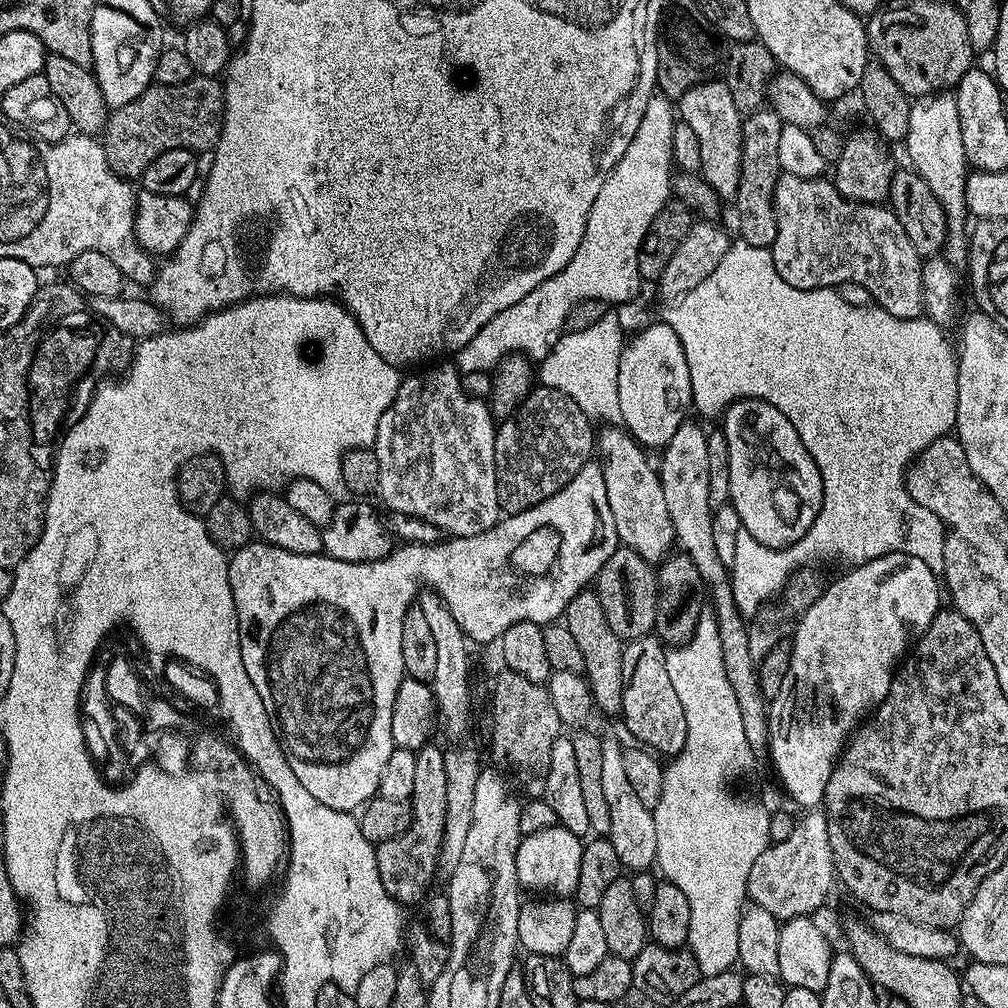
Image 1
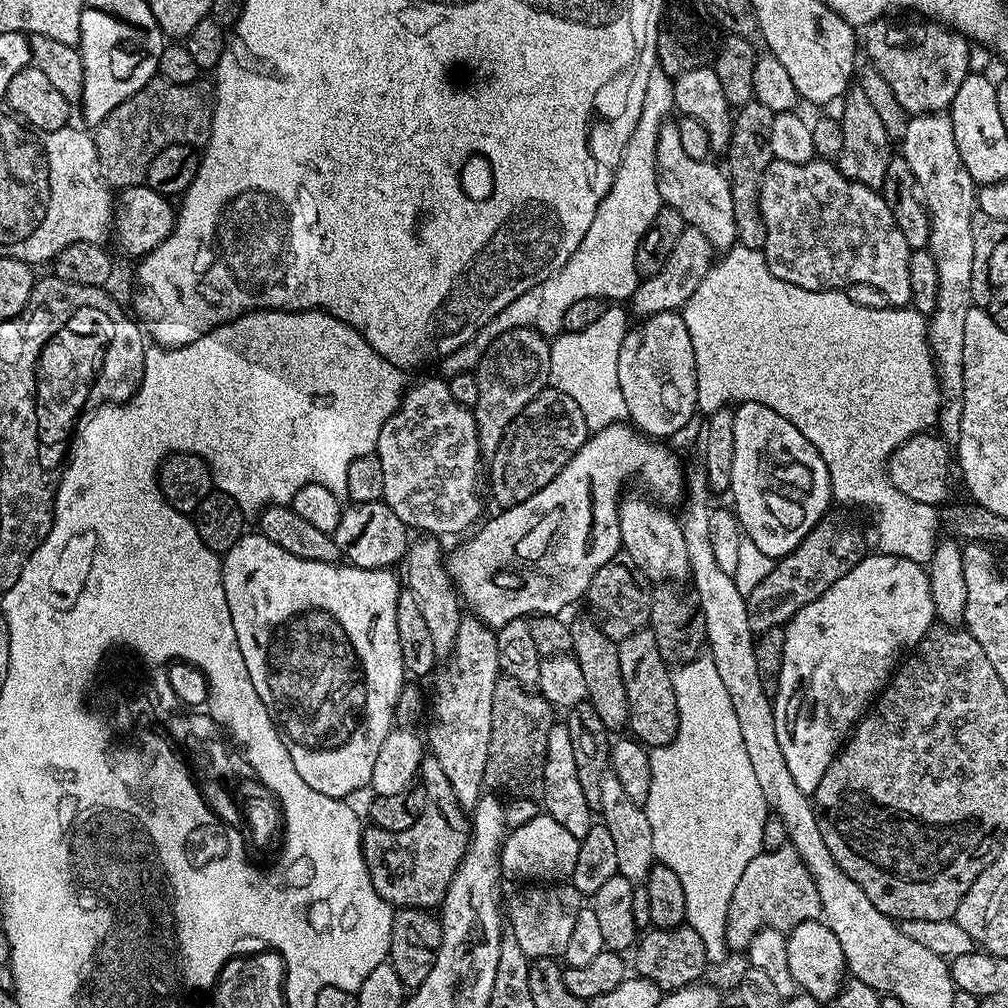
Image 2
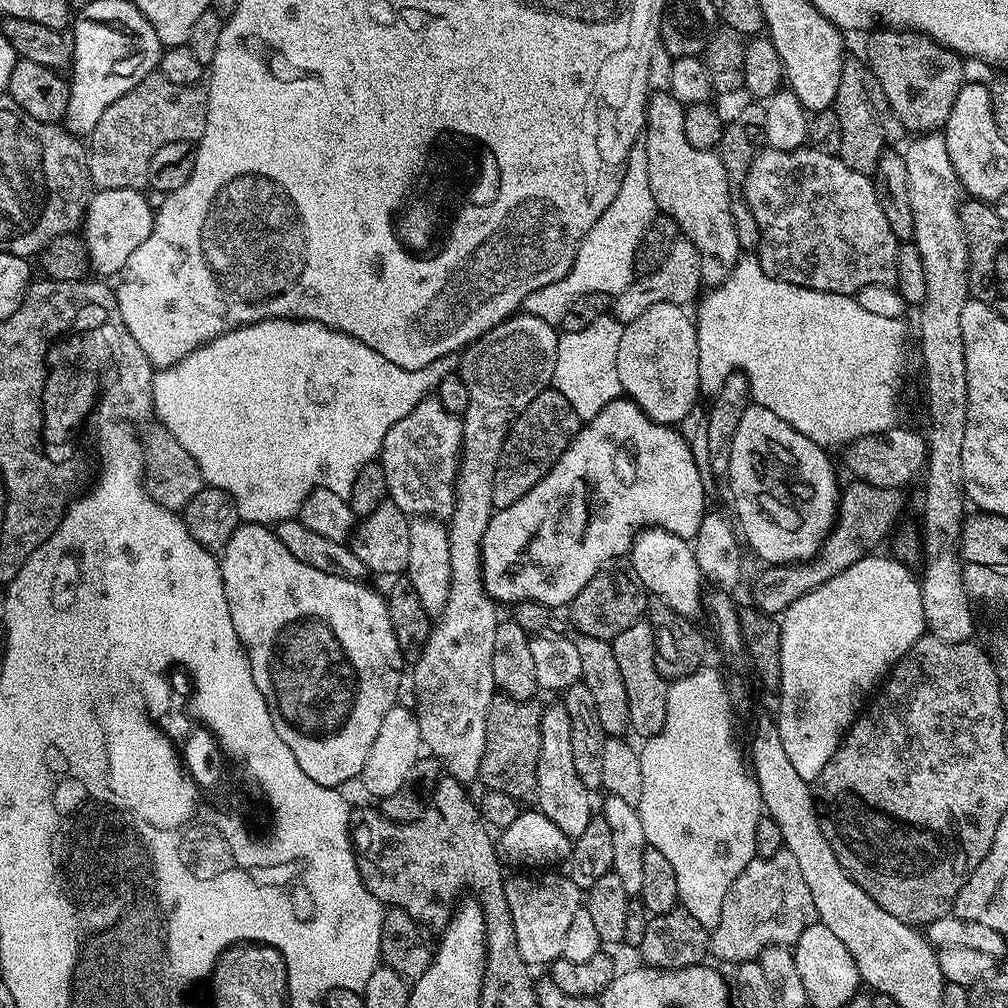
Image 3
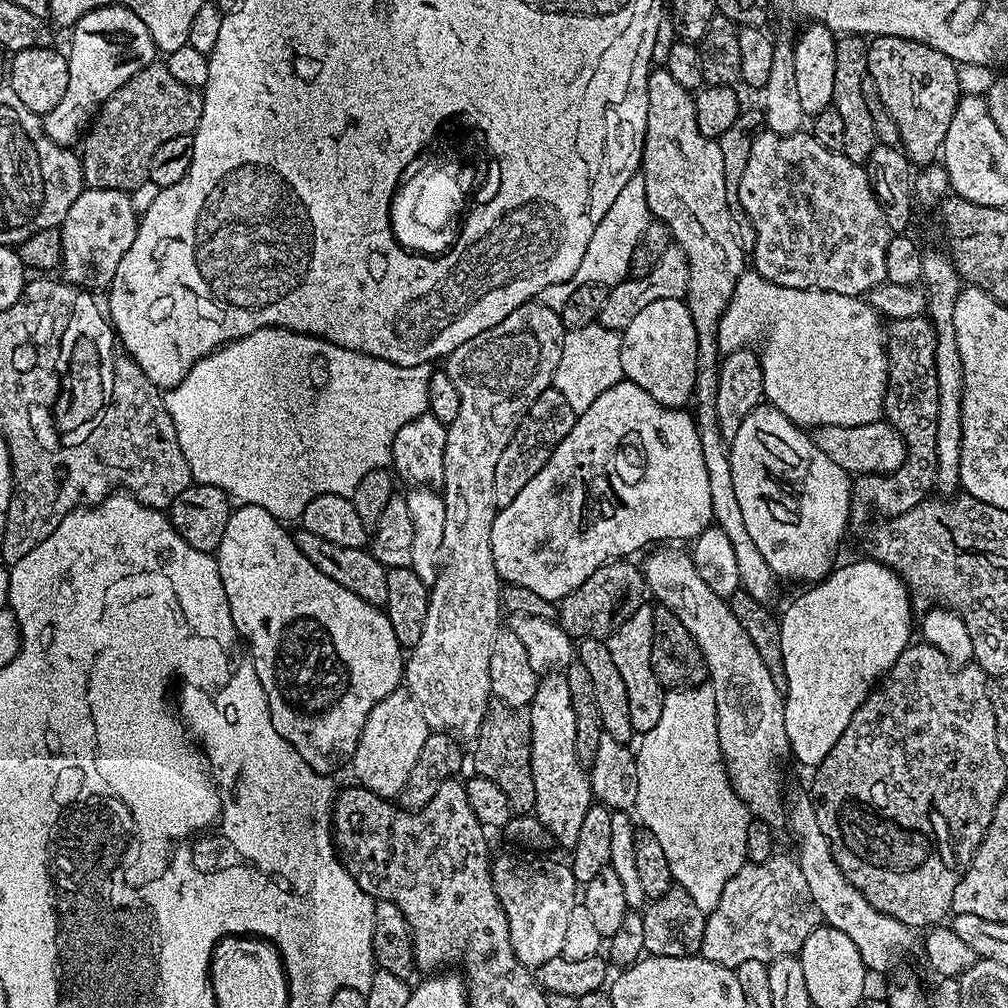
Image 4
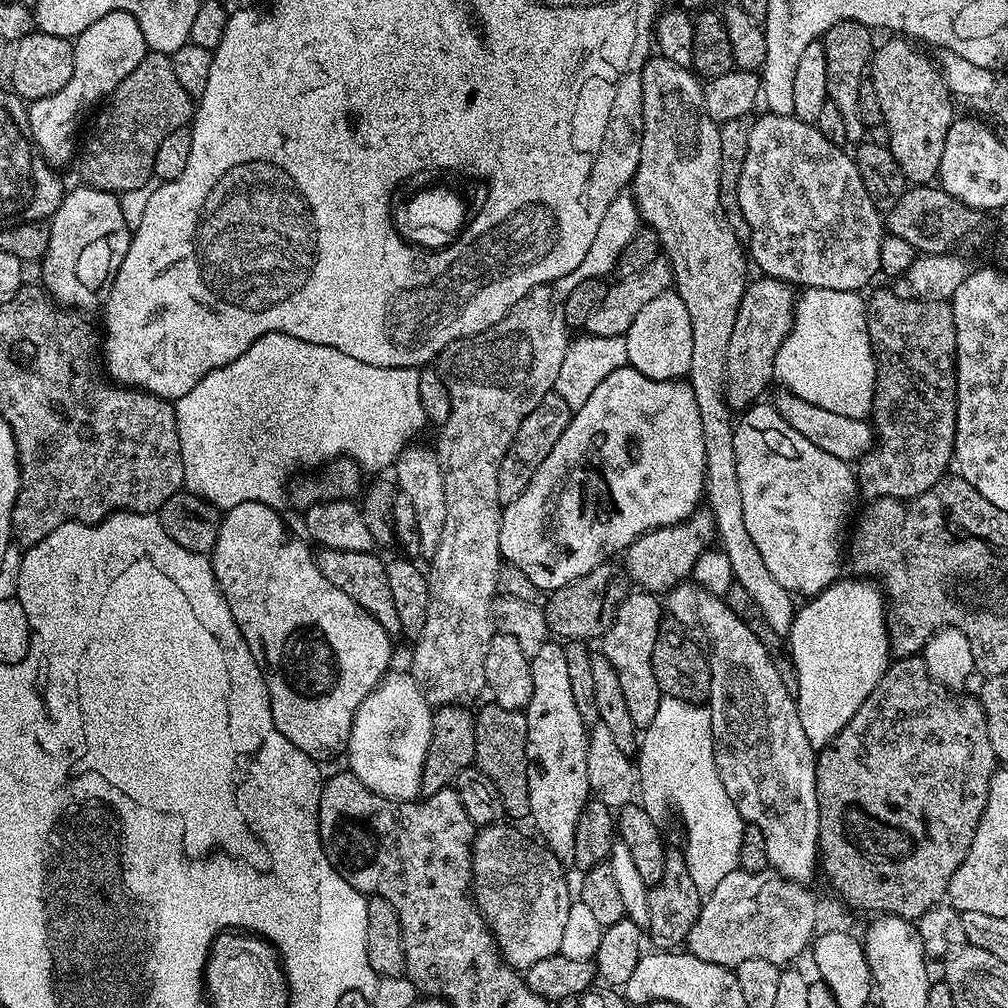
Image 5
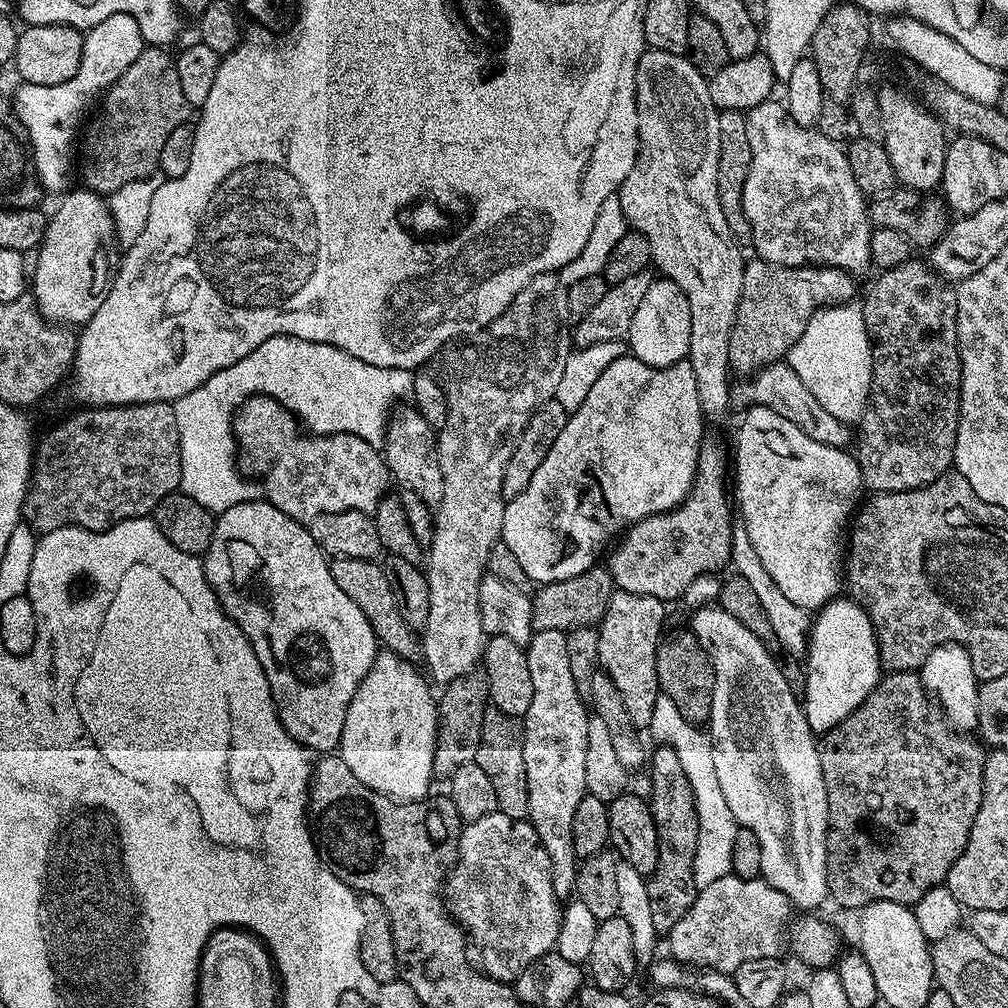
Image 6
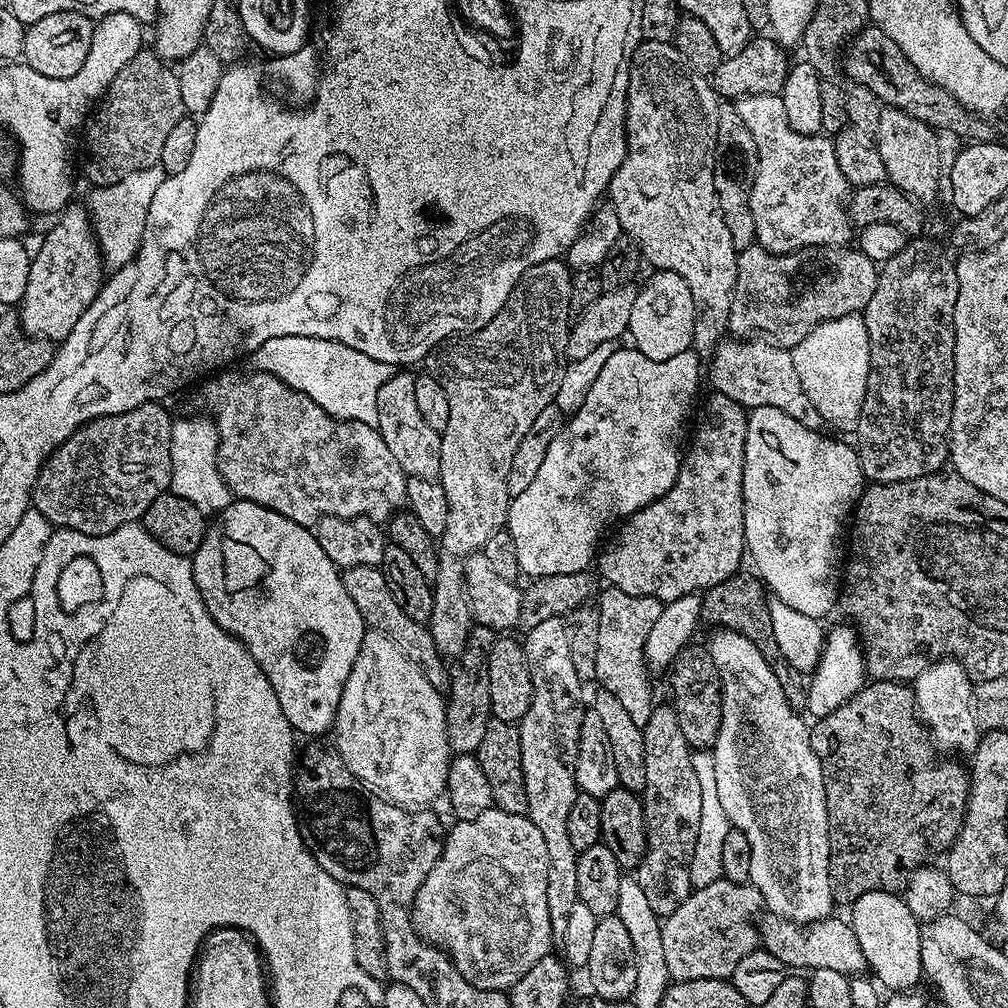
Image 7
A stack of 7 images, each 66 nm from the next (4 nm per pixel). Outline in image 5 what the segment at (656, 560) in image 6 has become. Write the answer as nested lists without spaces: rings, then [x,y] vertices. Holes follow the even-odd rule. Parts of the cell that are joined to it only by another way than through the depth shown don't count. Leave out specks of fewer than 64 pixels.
[[[697,510],[681,524],[651,528],[646,534],[639,536],[623,553],[622,567],[637,589],[653,594],[667,594],[677,584],[691,577],[694,562],[698,562],[698,558],[702,558],[702,554],[716,543],[716,522],[712,513]]]

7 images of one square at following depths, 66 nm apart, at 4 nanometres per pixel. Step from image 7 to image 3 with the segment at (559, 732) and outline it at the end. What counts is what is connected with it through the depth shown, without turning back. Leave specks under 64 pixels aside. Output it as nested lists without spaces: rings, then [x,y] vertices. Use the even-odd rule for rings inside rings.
[[[562,706],[545,707],[543,713],[540,727],[542,742],[538,754],[538,809],[575,842],[592,821],[593,793],[582,786],[582,778],[578,778],[578,770],[574,766],[574,753],[570,743],[570,714],[566,714]]]

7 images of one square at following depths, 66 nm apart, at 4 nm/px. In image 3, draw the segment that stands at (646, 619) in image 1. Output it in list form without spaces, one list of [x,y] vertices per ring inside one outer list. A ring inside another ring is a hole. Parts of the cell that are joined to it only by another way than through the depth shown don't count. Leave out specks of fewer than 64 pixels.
[[[611,568],[597,572],[572,599],[572,624],[577,628],[575,631],[579,635],[602,638],[610,642],[618,634],[622,634],[622,630],[634,626],[634,622],[641,620],[647,613],[650,593],[642,586],[638,574],[631,570],[624,569],[623,572],[620,568]]]

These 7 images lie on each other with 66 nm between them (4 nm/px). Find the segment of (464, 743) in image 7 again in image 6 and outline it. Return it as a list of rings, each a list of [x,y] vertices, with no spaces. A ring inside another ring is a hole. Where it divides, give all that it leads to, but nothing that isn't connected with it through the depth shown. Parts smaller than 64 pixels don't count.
[[[469,674],[443,685],[441,692],[444,693],[439,693],[436,706],[436,749],[434,750],[432,774],[436,778],[440,778],[440,776],[447,778],[454,774],[454,770],[458,770],[458,766],[473,763],[478,754],[478,742],[482,742],[482,722],[486,710],[490,707],[488,681],[484,679],[483,675]]]

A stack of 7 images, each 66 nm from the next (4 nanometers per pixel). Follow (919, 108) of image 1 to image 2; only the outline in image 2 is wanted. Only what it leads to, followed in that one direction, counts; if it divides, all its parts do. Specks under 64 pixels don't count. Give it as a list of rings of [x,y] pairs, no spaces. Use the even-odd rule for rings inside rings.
[[[929,114],[912,116],[906,126],[906,134],[902,141],[902,155],[910,162],[910,170],[916,179],[918,196],[927,208],[929,224],[929,240],[927,251],[932,253],[934,266],[938,266],[938,302],[934,306],[928,321],[928,345],[932,351],[931,359],[936,363],[936,377],[940,383],[938,396],[942,403],[936,419],[936,428],[945,441],[955,442],[960,436],[962,426],[962,402],[964,401],[964,383],[962,382],[962,354],[966,342],[966,314],[974,307],[972,303],[972,275],[974,274],[974,234],[972,233],[972,217],[978,208],[978,186],[966,174],[966,166],[962,166],[962,158],[958,155],[958,142],[954,142],[954,126],[951,115]]]

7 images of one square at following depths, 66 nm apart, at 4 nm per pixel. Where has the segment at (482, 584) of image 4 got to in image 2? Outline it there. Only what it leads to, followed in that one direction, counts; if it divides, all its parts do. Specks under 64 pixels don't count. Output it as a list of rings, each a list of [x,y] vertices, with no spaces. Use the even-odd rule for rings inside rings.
[[[515,328],[485,350],[483,358],[475,361],[474,375],[478,382],[478,402],[474,409],[481,453],[498,450],[506,426],[543,388],[549,387],[551,348],[549,337],[532,328]],[[475,618],[461,619],[456,635],[456,644],[447,661],[448,669],[445,672],[437,671],[434,676],[436,685],[430,694],[430,714],[432,710],[432,725],[428,728],[426,744],[430,749],[430,756],[436,759],[436,768],[446,774],[446,782],[450,782],[450,790],[454,798],[465,810],[475,808],[480,797],[485,795],[486,785],[486,754],[490,750],[490,730],[492,729],[492,703],[494,702],[494,686],[502,673],[498,662],[498,646],[496,634],[487,624]]]

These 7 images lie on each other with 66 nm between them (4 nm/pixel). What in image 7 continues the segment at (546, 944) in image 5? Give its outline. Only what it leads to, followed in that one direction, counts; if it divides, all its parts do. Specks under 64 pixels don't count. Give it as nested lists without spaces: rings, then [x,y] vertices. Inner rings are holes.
[[[495,806],[488,808],[486,814],[478,814],[478,818],[456,820],[453,825],[453,828],[449,827],[447,829],[443,854],[438,858],[438,862],[434,862],[434,870],[430,870],[430,874],[426,874],[426,882],[422,882],[422,886],[414,898],[412,921],[416,927],[416,933],[420,935],[421,940],[428,941],[435,948],[443,948],[448,953],[448,958],[454,962],[458,974],[462,974],[462,978],[466,978],[466,982],[470,982],[475,988],[494,990],[495,992],[511,990],[514,982],[518,982],[518,978],[522,978],[522,974],[526,974],[526,970],[530,970],[530,966],[534,962],[538,962],[542,955],[542,949],[540,949],[540,924],[542,928],[542,845],[538,834],[538,826],[534,826],[534,822],[528,819],[527,816],[506,814],[501,808]]]

